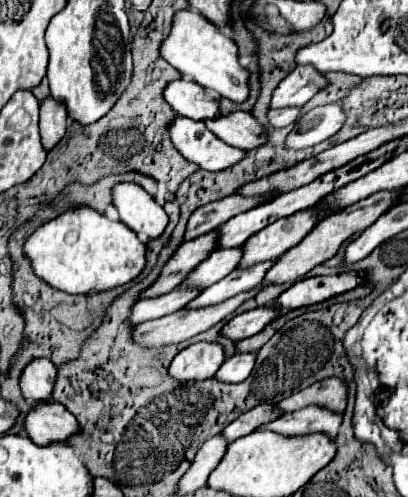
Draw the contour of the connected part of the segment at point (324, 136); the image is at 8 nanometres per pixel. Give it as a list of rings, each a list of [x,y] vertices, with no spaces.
[[[340,104],[318,106],[306,112],[294,124],[294,130],[286,138],[286,146],[294,150],[316,146],[334,136],[342,126],[344,126],[344,110],[340,110]]]

